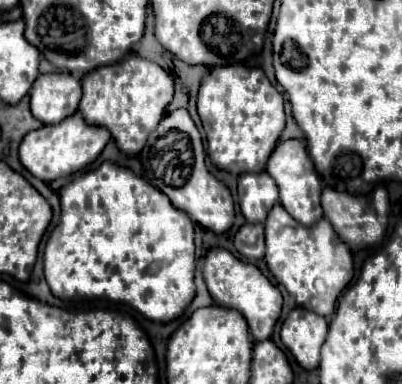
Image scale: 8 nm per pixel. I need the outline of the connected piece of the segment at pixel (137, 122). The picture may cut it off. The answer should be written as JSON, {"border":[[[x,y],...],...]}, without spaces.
{"border":[[[128,55],[114,65],[98,67],[82,77],[80,113],[88,125],[106,127],[122,153],[138,155],[148,141],[148,135],[164,117],[172,95],[174,81],[160,65],[142,59],[140,55]]]}

